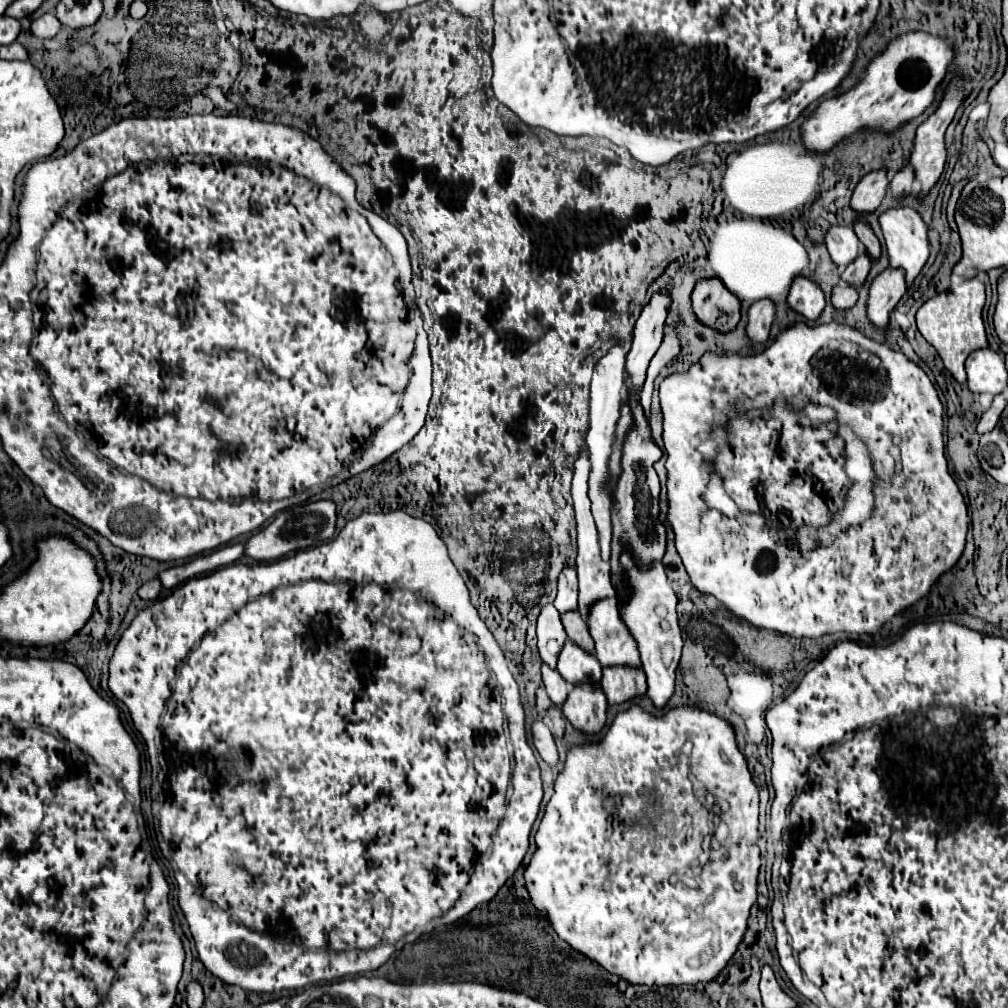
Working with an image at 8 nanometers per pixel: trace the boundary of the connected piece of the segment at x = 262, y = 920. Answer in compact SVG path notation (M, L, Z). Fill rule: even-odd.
M404 511L364 513L350 519L338 537L328 543L298 551L274 563L232 564L186 581L166 599L142 609L122 633L110 661L108 689L128 707L134 727L148 745L154 767L158 765L158 725L162 715L160 757L166 785L160 809L160 831L170 845L174 863L188 879L180 885L178 903L188 921L198 959L214 977L228 985L238 985L246 991L272 993L282 989L302 989L306 985L328 983L346 975L378 969L394 951L442 925L455 923L476 905L490 901L514 875L528 851L530 829L542 801L542 779L538 761L526 739L526 717L520 703L518 683L506 665L500 645L470 603L468 587L450 561L444 541L430 523L410 517ZM502 717L506 717L506 729L502 729L502 733L486 733L486 729L500 729L498 719Z

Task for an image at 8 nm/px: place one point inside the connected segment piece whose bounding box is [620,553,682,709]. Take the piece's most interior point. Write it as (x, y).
(650, 613)

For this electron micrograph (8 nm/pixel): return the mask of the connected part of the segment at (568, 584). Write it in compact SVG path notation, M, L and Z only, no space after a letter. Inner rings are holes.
M564 569L558 577L558 597L554 601L554 607L560 613L576 611L578 609L578 579L576 569Z

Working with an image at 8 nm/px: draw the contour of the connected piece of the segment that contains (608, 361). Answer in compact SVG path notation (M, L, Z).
M622 345L612 347L594 367L594 377L590 383L590 429L586 435L586 447L590 451L590 487L588 487L588 497L592 503L592 517L596 521L598 529L598 539L602 547L602 559L610 561L610 541L612 541L612 523L610 523L610 489L612 489L612 477L608 469L612 445L614 445L614 433L616 433L616 423L620 417L620 407L624 401L624 359L626 359L626 349Z

